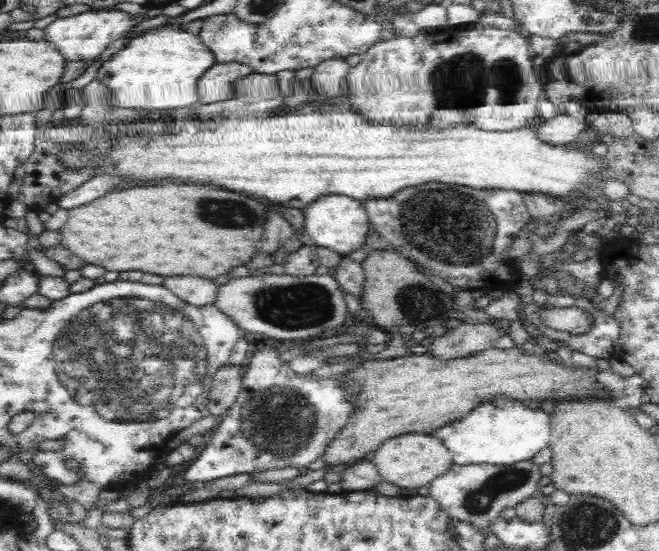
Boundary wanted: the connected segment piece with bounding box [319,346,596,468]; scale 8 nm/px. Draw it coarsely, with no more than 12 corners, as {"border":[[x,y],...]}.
{"border":[[517,346],[362,361],[358,410],[320,454],[368,459],[494,397],[588,401],[594,372]]}

